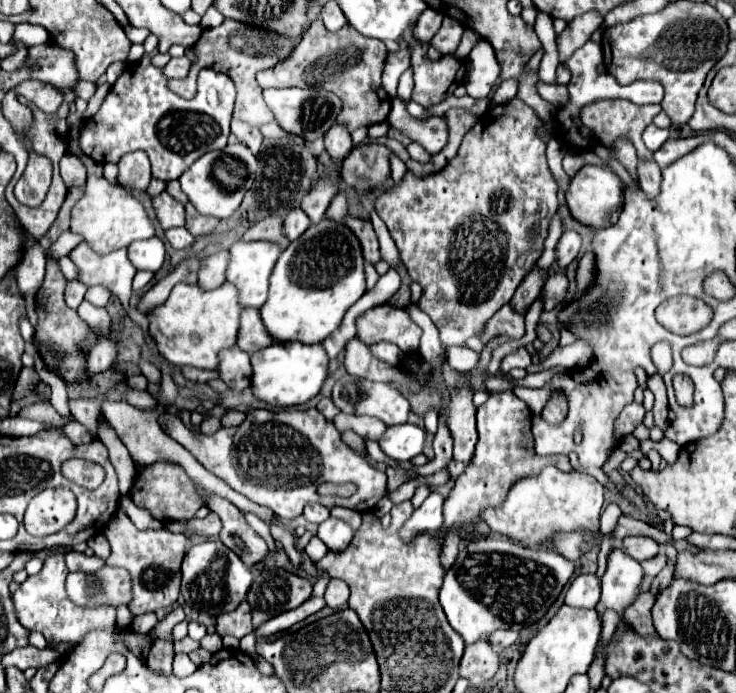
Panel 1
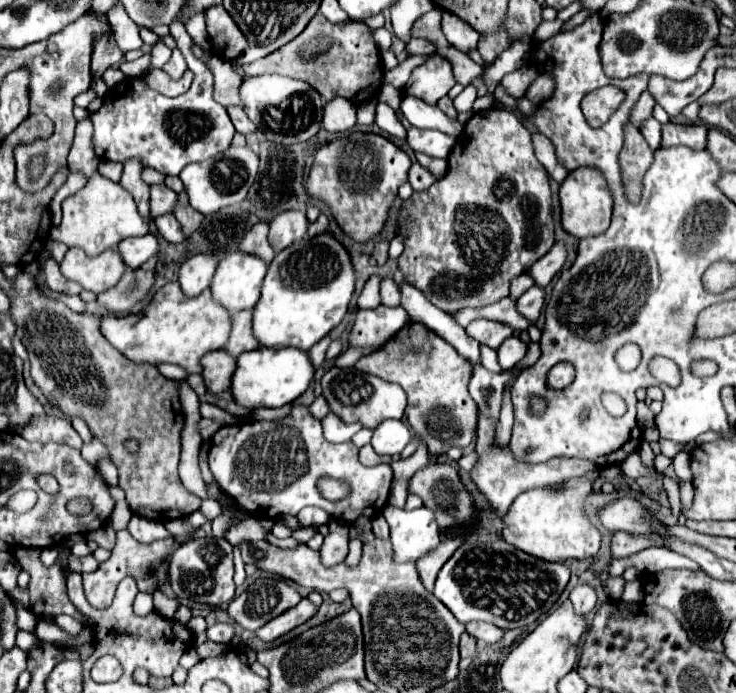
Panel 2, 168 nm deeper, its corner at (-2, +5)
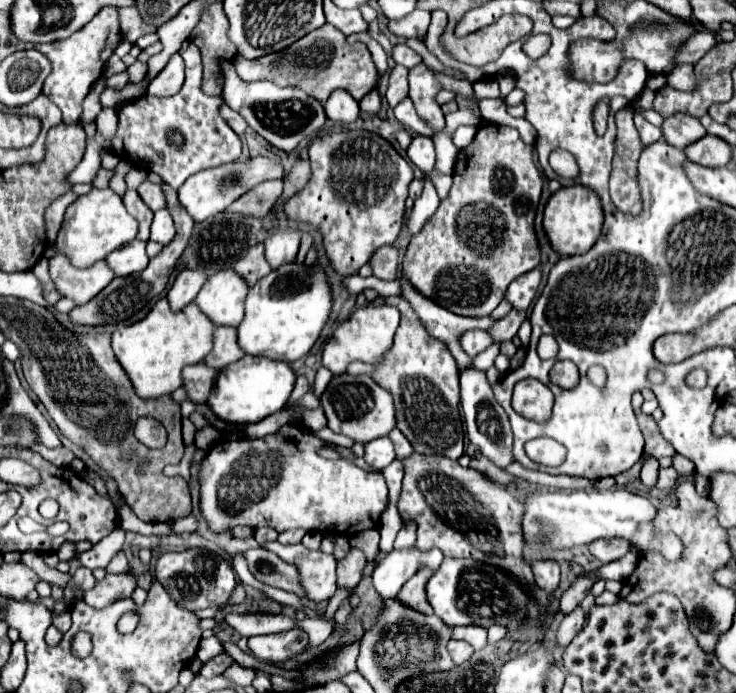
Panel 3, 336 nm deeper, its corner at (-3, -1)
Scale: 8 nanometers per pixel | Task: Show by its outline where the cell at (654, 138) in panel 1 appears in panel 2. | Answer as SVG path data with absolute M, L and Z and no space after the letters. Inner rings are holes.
M655 118L643 120L643 124L641 124L639 130L641 130L641 134L643 134L645 140L647 140L647 144L649 144L653 150L661 146L661 124L659 124Z

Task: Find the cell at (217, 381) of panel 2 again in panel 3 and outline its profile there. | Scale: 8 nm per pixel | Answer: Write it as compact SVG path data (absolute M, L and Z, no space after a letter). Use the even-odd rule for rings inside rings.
M192 364L184 370L184 386L188 390L188 398L196 404L206 404L214 382L216 382L216 370L206 364Z

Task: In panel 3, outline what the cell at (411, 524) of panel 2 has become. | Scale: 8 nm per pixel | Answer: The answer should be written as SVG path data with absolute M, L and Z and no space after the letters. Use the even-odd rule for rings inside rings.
M418 546L392 550L386 558L376 566L372 580L374 588L382 598L392 598L400 592L402 584L420 568L436 570L442 562L444 554L440 550L420 550Z

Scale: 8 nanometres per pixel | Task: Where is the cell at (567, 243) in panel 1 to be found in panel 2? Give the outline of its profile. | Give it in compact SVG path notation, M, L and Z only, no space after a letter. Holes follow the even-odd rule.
M555 244L541 260L537 260L537 264L533 264L533 268L529 268L527 274L533 278L535 286L543 288L561 270L565 258L567 258L567 252L565 252L563 244Z

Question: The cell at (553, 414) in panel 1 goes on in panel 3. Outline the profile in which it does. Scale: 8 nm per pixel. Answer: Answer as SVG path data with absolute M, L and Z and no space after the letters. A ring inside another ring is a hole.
M562 360L562 362L556 362L554 368L550 370L550 382L560 386L560 388L574 388L578 384L578 368L574 362L570 360Z

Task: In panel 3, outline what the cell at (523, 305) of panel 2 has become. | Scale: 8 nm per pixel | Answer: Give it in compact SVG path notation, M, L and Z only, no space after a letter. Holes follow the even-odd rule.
M510 310L504 318L500 318L494 326L494 330L488 330L496 342L512 340L520 328L520 324L528 318L526 310Z

